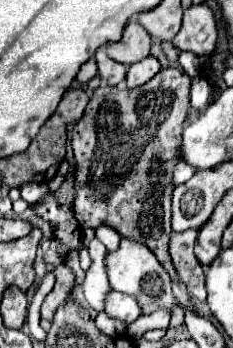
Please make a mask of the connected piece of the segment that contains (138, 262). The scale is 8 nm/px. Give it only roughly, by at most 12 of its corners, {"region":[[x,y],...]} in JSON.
{"region":[[144,243],[106,255],[112,289],[144,313],[174,307],[170,277]]}

